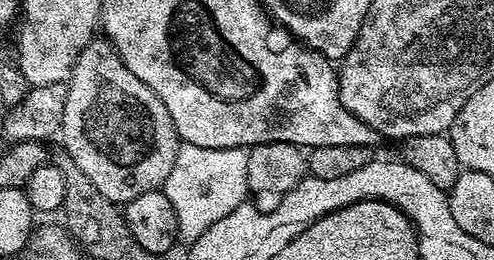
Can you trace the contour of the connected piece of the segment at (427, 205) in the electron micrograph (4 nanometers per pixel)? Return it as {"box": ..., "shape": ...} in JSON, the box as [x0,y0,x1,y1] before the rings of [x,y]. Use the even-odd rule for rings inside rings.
{"box":[273,159,466,243],"shape":[[[371,159],[368,164],[359,167],[359,171],[350,171],[340,179],[319,179],[305,176],[297,186],[289,192],[279,207],[273,209],[273,225],[285,225],[285,221],[318,221],[317,213],[326,213],[331,209],[342,209],[360,201],[387,201],[396,205],[401,212],[407,214],[417,232],[422,232],[437,240],[443,239],[457,243],[466,238],[463,227],[455,223],[451,216],[451,207],[446,190],[435,187],[431,179],[427,179],[415,171],[415,167],[405,164],[400,159],[394,161],[377,161]]]}

